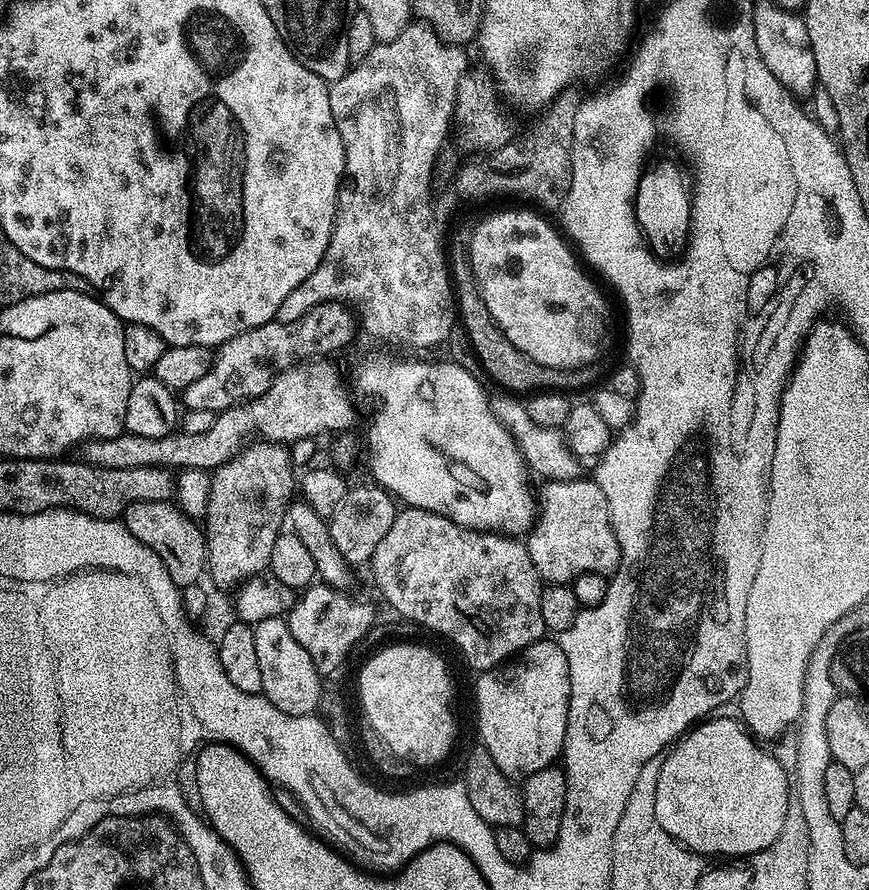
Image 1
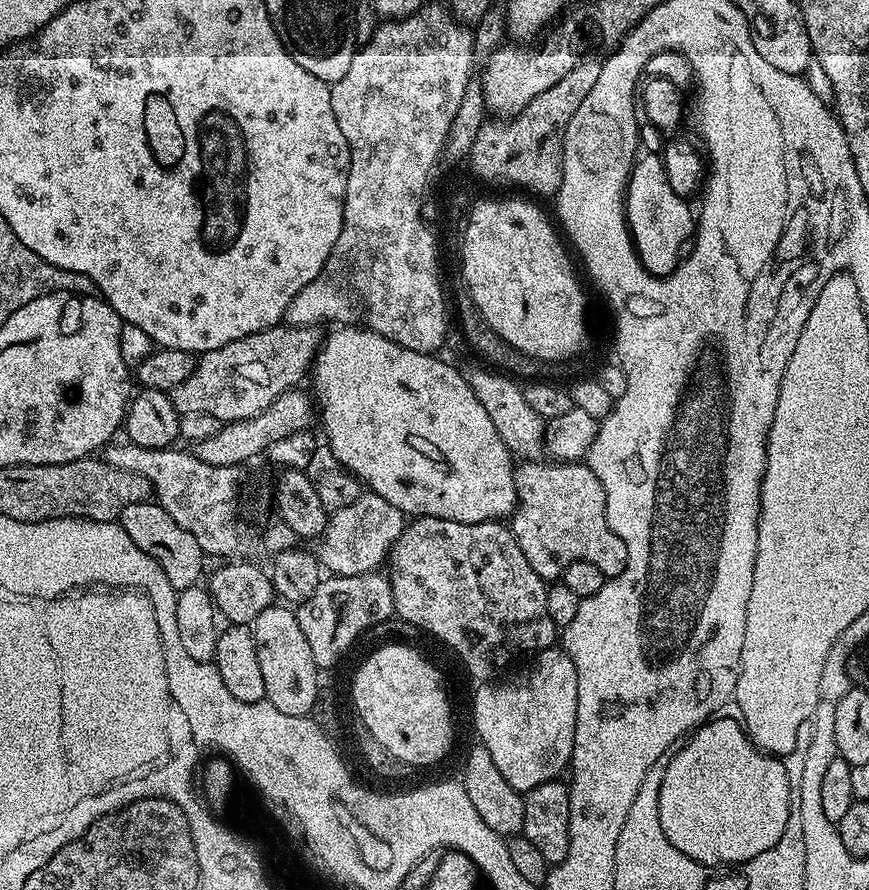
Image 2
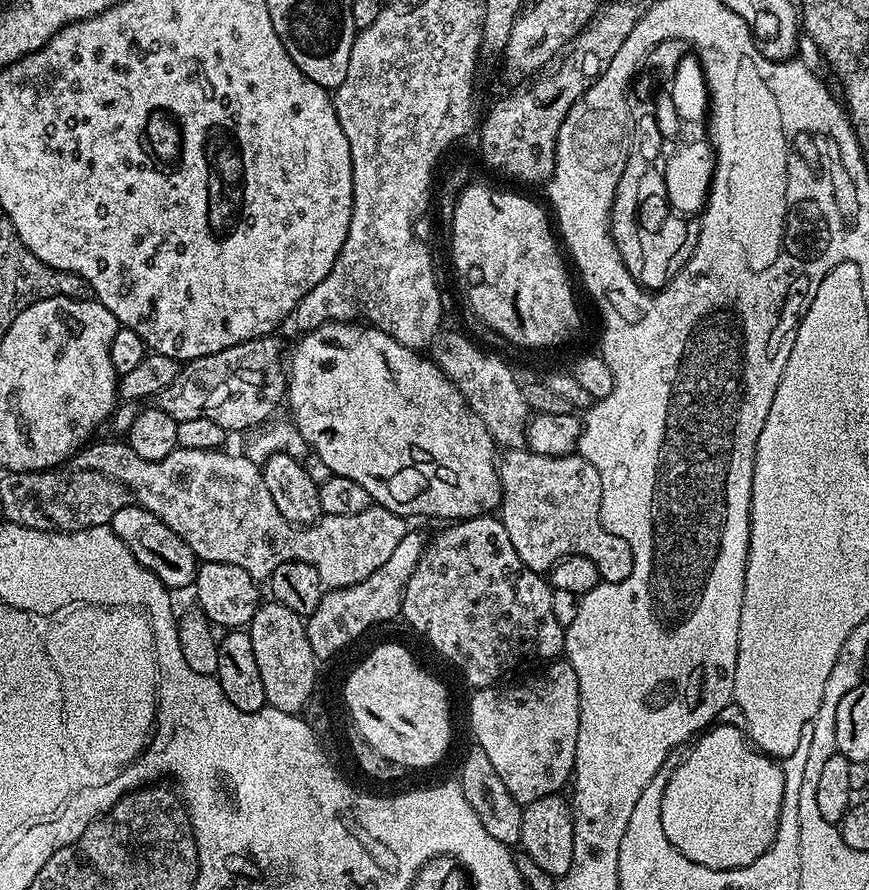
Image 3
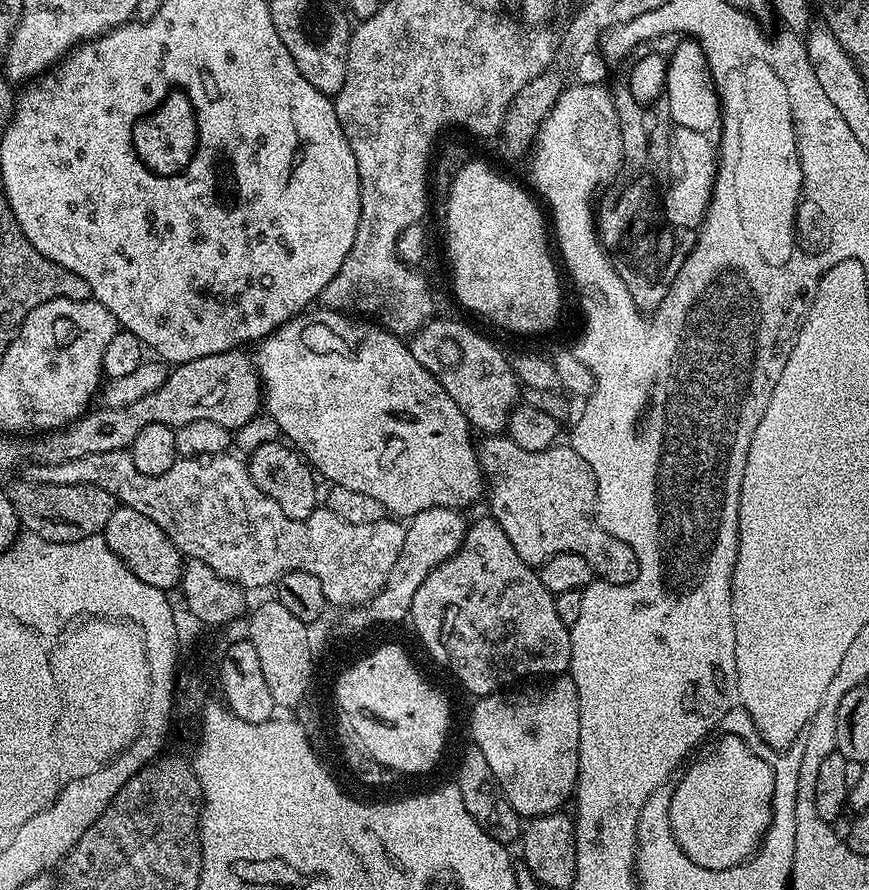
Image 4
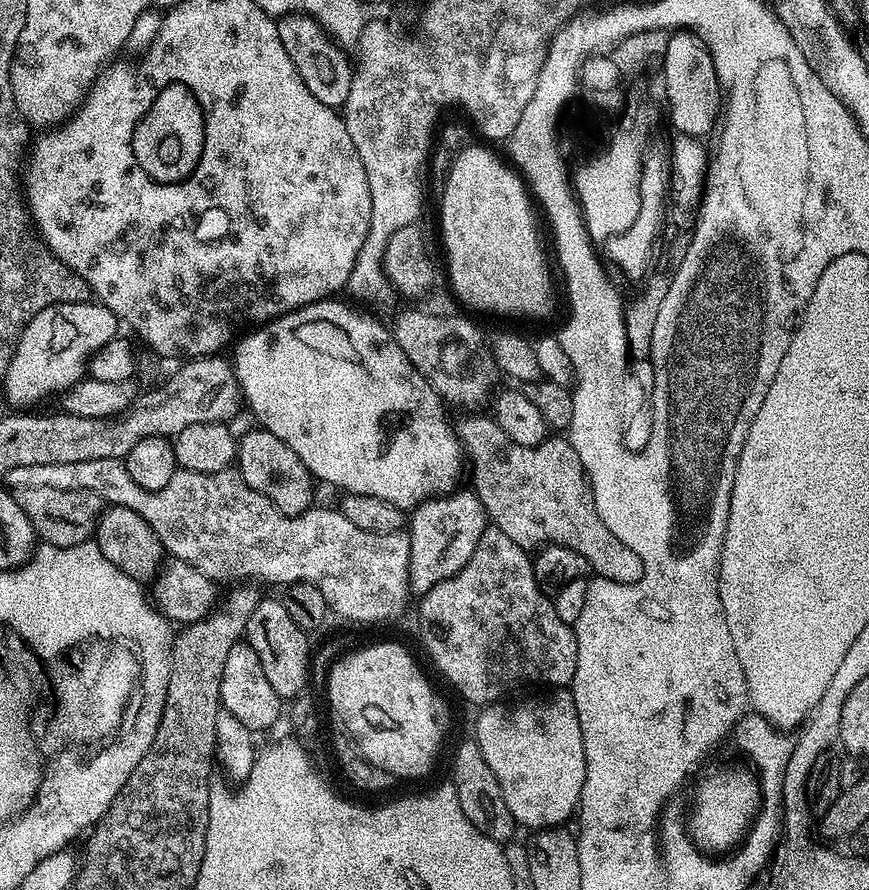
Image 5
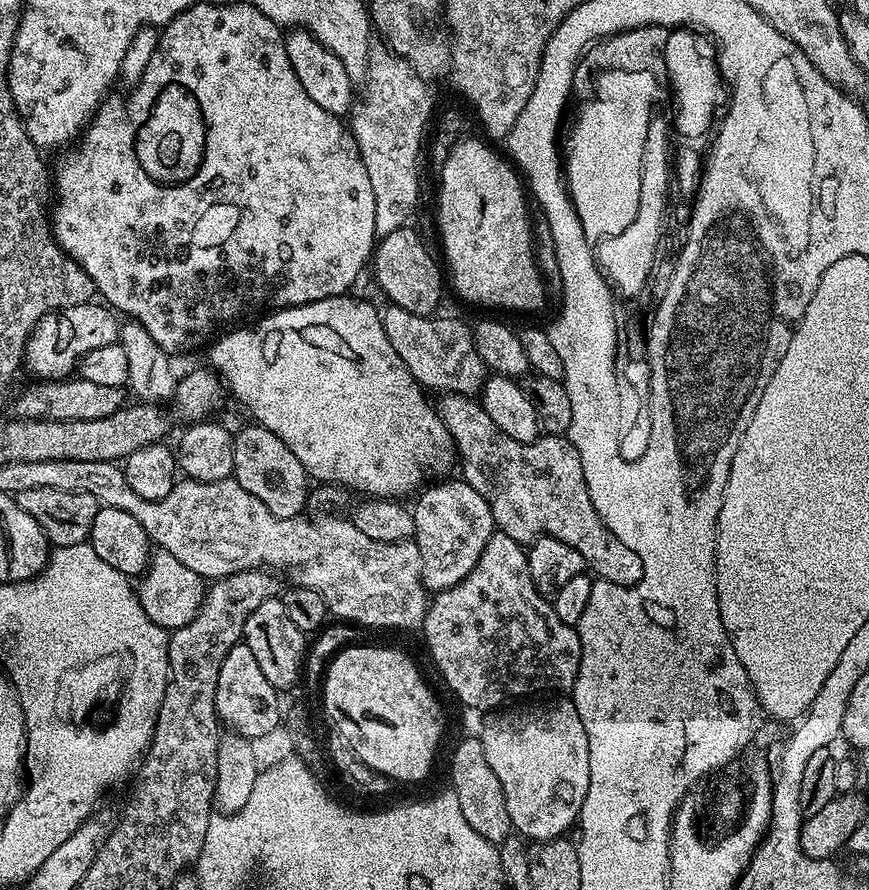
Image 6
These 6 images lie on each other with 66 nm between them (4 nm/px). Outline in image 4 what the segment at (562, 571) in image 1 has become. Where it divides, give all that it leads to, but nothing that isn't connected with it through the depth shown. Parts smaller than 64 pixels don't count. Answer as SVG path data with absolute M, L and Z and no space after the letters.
M488 434L479 441L476 457L480 459L480 471L486 481L486 501L492 507L491 519L502 526L506 538L510 538L518 558L533 566L545 564L554 554L569 552L582 554L590 562L593 573L605 584L629 584L638 578L638 554L622 538L614 538L596 517L596 479L592 468L571 446L553 446L546 450L522 450L504 434Z

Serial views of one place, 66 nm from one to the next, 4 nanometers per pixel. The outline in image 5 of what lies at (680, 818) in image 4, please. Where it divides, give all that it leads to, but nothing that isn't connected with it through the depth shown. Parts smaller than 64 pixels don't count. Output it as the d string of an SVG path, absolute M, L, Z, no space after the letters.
M724 768L699 784L686 820L688 836L705 855L731 853L745 841L759 815L761 803L762 786L754 772L752 774L746 768Z

